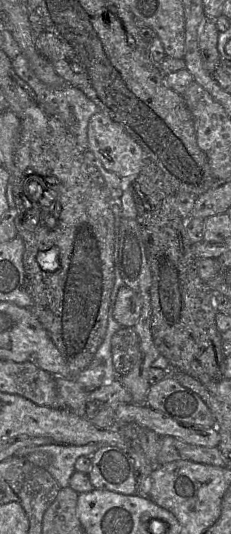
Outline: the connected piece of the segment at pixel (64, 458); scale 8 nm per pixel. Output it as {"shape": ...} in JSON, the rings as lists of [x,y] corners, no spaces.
{"shape":[[[88,443],[85,445],[64,445],[64,444],[49,444],[32,446],[20,449],[16,452],[16,457],[26,457],[28,454],[33,452],[46,453],[51,457],[51,462],[47,466],[46,470],[55,478],[61,488],[69,486],[69,481],[75,470],[76,460],[83,455],[92,456],[100,446],[111,446],[107,444],[93,444]]]}

